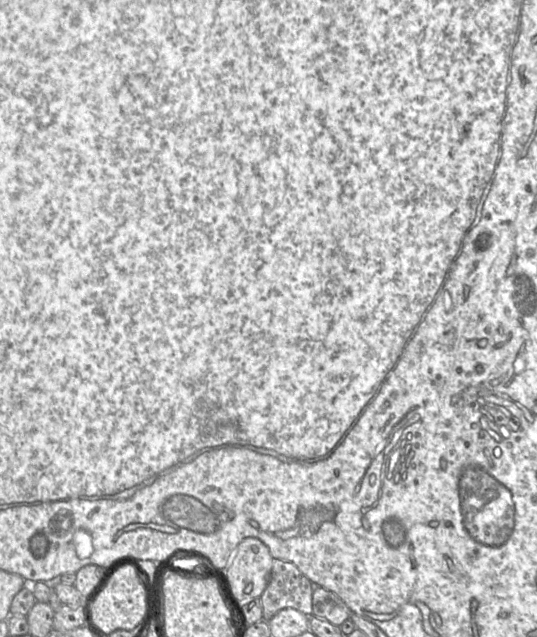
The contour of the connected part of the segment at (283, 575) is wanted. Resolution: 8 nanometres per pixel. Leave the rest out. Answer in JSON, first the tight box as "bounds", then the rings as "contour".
{"bounds":[260,559,314,621],"contour":[[[273,559],[273,566],[268,584],[260,596],[263,619],[269,621],[278,611],[284,608],[294,608],[312,616],[312,597],[314,584],[292,562]]]}

